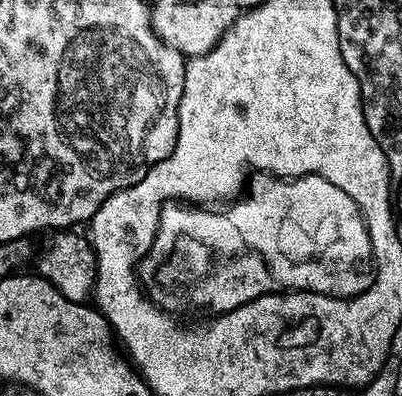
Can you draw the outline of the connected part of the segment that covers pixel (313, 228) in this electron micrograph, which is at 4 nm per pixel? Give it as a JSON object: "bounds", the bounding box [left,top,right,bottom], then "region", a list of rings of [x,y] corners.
{"bounds":[140,172,374,316],"region":[[[258,172],[249,179],[245,193],[227,206],[230,206],[227,210],[214,210],[218,208],[170,200],[158,213],[154,243],[150,253],[142,255],[140,282],[145,293],[163,310],[179,312],[195,306],[198,310],[211,310],[209,313],[217,316],[265,294],[305,292],[329,298],[355,298],[368,289],[374,273],[374,253],[366,218],[356,200],[344,188],[328,184],[324,176],[302,174],[299,178],[279,178]]]}

